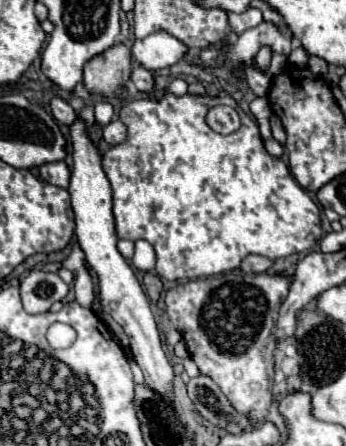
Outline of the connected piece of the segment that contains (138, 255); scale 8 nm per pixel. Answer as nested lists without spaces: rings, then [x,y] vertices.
[[[138,240],[136,242],[136,252],[134,252],[134,258],[132,258],[132,264],[146,272],[148,268],[154,268],[156,264],[156,256],[154,256],[154,248],[146,242],[146,240]]]

